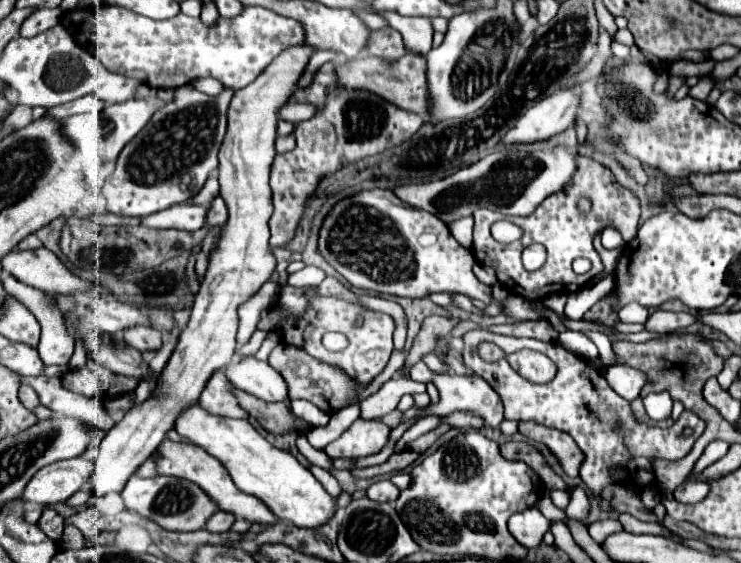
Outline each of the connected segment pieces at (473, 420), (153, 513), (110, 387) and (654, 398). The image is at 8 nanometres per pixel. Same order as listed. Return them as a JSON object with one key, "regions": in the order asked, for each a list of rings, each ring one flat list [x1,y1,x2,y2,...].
{"regions":[[[456,411,456,413,450,413,444,423,460,429,460,431,466,431,466,429,482,429,484,427,484,419,480,415,476,415,474,411]],[[132,475,122,489,122,499,126,509,140,513,146,519,156,521,160,527,170,531,196,531,206,525,206,521,214,515,218,505,192,481,184,481,178,477,164,477,154,475,150,479,142,479,138,475]],[[88,359,88,365,84,369,72,371,62,377,62,385,74,393,86,395,86,397,102,397,102,401,128,393,136,389,138,381,122,375,114,375,108,369,102,369,96,361]],[[650,393,644,403,644,409,646,409,648,417,654,421,668,419,672,413,672,399,668,393]]]}

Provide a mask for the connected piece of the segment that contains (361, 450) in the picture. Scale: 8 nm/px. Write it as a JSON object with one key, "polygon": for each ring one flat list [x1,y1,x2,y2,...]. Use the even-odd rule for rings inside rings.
{"polygon":[[356,419,334,443,330,443,324,451,336,457,360,457,360,455,374,455,390,441,390,427,380,421,364,421]]}

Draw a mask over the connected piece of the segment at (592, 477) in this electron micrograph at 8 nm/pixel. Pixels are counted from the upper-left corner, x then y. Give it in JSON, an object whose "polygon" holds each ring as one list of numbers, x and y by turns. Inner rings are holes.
{"polygon":[[474,329,468,331,464,337,464,363,470,367,478,377,486,379,496,393,500,395,504,403,504,417,512,421,530,421,534,419,540,425,554,427,560,431,566,431,574,437,582,453,586,455,584,465,580,467,580,477,588,485,588,489,600,499,600,491,612,483,608,469,612,465,624,465,628,469,628,475,634,483,640,487,654,483,654,471,652,471,652,457,664,457,664,459,682,459,688,455,692,449,694,441,702,435,704,431,704,421,696,417,690,411,684,411,682,417,670,427,670,429,660,429,660,427,648,427,636,421,632,415,630,403,616,395,608,381,602,377,600,371,594,371,586,359,570,353,562,345,554,343,544,343,538,339,518,339,518,337,506,337,506,335,496,335,490,333,488,329],[482,341,492,341,502,347,502,351,514,353,514,349,536,349,540,353,546,353,558,367,558,373,554,381,546,385,534,385,520,377,506,359,500,359,496,363,486,363,480,359,476,347],[684,427,692,427,692,435,686,437,682,431]]}

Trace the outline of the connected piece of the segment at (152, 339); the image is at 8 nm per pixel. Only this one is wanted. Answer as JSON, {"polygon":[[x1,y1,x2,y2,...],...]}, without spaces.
{"polygon":[[134,327,124,331,124,341,128,345,134,345,142,353,154,353,162,347,162,333,158,329]]}

